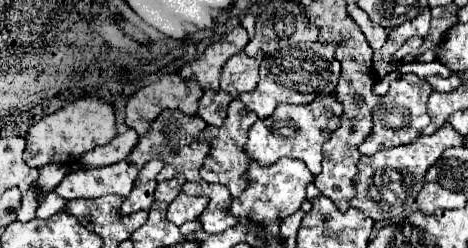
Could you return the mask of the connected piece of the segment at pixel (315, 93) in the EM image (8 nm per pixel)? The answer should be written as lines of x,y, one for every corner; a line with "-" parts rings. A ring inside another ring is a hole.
296,44
292,48
282,48
278,52
266,54
260,64
260,82
254,92
242,94
240,100
258,114
258,118
268,118
274,108
282,102
288,104
310,104
324,96
334,96
336,84
340,80
340,62
334,58
338,44

